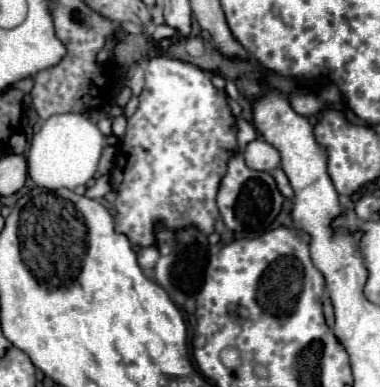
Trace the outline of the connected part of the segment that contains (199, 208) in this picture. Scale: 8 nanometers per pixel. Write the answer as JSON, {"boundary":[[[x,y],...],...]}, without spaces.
{"boundary":[[[154,56],[148,60],[148,66],[146,66],[146,82],[144,82],[144,90],[140,94],[140,106],[136,110],[136,114],[128,120],[128,128],[126,128],[126,136],[122,142],[118,142],[116,146],[116,166],[114,166],[114,172],[110,174],[112,178],[112,188],[116,188],[118,192],[118,198],[116,198],[116,230],[130,236],[130,240],[138,246],[152,246],[154,244],[154,222],[156,220],[162,220],[166,226],[170,226],[172,230],[180,230],[184,226],[198,226],[204,234],[212,234],[214,232],[214,222],[216,218],[220,216],[218,214],[218,206],[216,206],[216,190],[218,190],[218,182],[220,178],[224,176],[226,172],[226,162],[236,154],[236,118],[232,116],[228,104],[226,104],[226,98],[224,94],[220,94],[214,86],[212,86],[212,80],[210,80],[210,74],[192,66],[192,64],[186,64],[186,62],[180,62],[180,60],[172,60],[172,58],[166,58],[166,56]]]}

